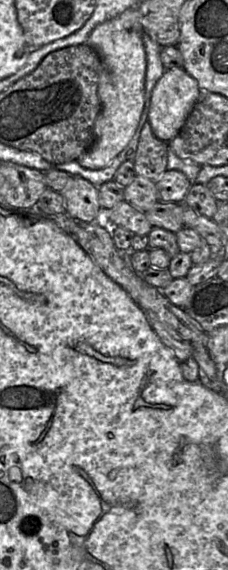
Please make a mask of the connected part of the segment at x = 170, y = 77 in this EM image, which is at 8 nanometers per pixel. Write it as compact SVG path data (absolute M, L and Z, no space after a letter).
M183 67L165 70L156 83L148 121L155 136L169 143L183 127L201 90Z

